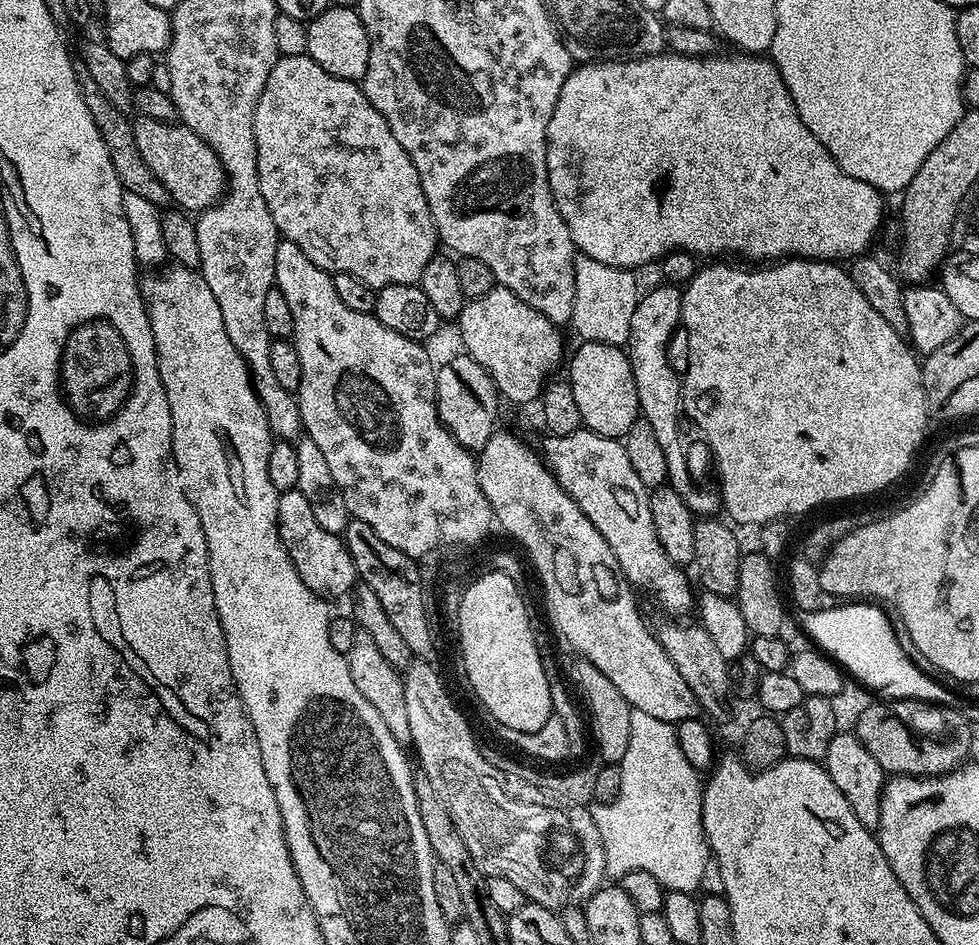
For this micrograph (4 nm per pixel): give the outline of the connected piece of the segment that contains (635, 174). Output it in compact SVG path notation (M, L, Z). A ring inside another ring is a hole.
M665 50L658 56L643 56L641 60L606 60L603 62L584 62L579 66L573 67L572 73L568 76L566 82L562 86L562 94L558 94L558 106L554 106L554 114L550 118L550 126L548 127L548 145L546 146L546 166L548 167L548 181L550 182L550 190L554 202L558 206L558 210L562 214L562 218L566 222L566 226L572 235L572 241L576 243L577 249L583 255L594 258L598 262L605 263L606 266L616 268L624 268L629 270L639 270L643 264L655 265L664 259L669 252L677 250L681 252L691 252L697 258L720 258L723 252L737 252L740 256L749 256L752 262L779 262L785 258L799 258L801 260L827 260L829 262L848 262L857 256L863 256L869 251L868 248L872 244L872 235L880 228L880 223L884 220L884 200L885 197L874 186L870 186L866 182L858 182L858 178L850 178L850 174L846 174L846 170L842 170L842 166L838 166L838 162L834 162L834 158L826 150L826 146L822 146L822 142L818 142L818 138L814 138L814 134L810 134L810 130L806 130L806 122L802 122L802 118L798 114L798 110L794 106L794 102L790 98L790 90L786 86L786 82L782 78L782 74L777 70L776 65L771 59L764 54L735 54L736 56L720 56L721 54L713 54L711 56L680 56L677 52ZM664 180L664 193L659 196L656 193L656 183Z

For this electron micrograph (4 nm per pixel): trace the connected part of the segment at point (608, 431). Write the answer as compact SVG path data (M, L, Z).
M596 341L584 342L580 346L581 348L573 356L571 353L566 364L566 369L568 368L566 379L574 394L574 403L578 406L580 423L590 432L597 432L611 440L620 440L628 433L630 426L634 426L634 422L641 419L638 390L634 386L634 370L631 362L628 361L627 351L623 347Z

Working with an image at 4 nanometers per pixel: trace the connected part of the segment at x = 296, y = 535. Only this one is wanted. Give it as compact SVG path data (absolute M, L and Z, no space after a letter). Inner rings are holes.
M297 488L278 495L278 534L284 549L290 554L290 562L294 562L294 570L298 570L298 578L302 578L302 582L306 582L306 586L310 586L316 596L335 602L339 596L347 597L355 589L358 577L350 550L340 536L330 534L330 530L322 530L322 526L318 526L310 502L306 502Z

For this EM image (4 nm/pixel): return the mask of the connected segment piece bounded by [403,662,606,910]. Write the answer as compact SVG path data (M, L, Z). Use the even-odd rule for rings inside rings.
M413 662L408 665L403 673L406 715L410 717L410 744L411 747L416 747L416 756L420 759L419 771L426 778L430 778L430 786L434 786L434 790L438 793L438 798L442 798L442 802L446 802L446 810L450 810L450 818L454 822L454 826L458 826L458 834L462 834L462 842L466 842L466 850L470 850L470 858L474 858L474 862L478 862L478 870L482 870L485 876L497 876L498 878L506 878L509 882L514 882L514 886L518 886L518 890L522 890L524 897L531 903L540 904L544 908L553 910L563 910L569 906L583 906L602 887L606 880L606 854L604 853L598 826L594 826L594 818L591 811L585 805L569 804L567 802L559 802L560 804L531 804L522 793L511 792L508 789L507 782L503 780L505 777L502 772L491 765L480 753L481 745L479 743L476 744L476 736L472 733L472 728L468 725L467 718L456 709L455 702L448 697L448 692L444 689L443 678L432 667L433 665L428 662Z

